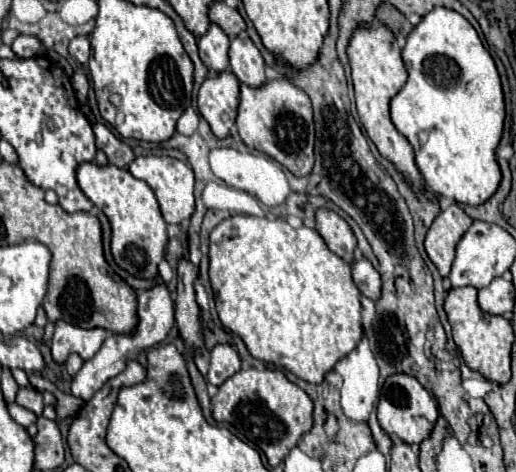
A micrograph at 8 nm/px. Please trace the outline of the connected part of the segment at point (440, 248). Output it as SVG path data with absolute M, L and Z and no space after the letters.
M451 204L439 212L437 220L433 220L429 232L425 234L425 252L443 278L449 276L455 258L455 246L471 222L473 220L457 204Z

